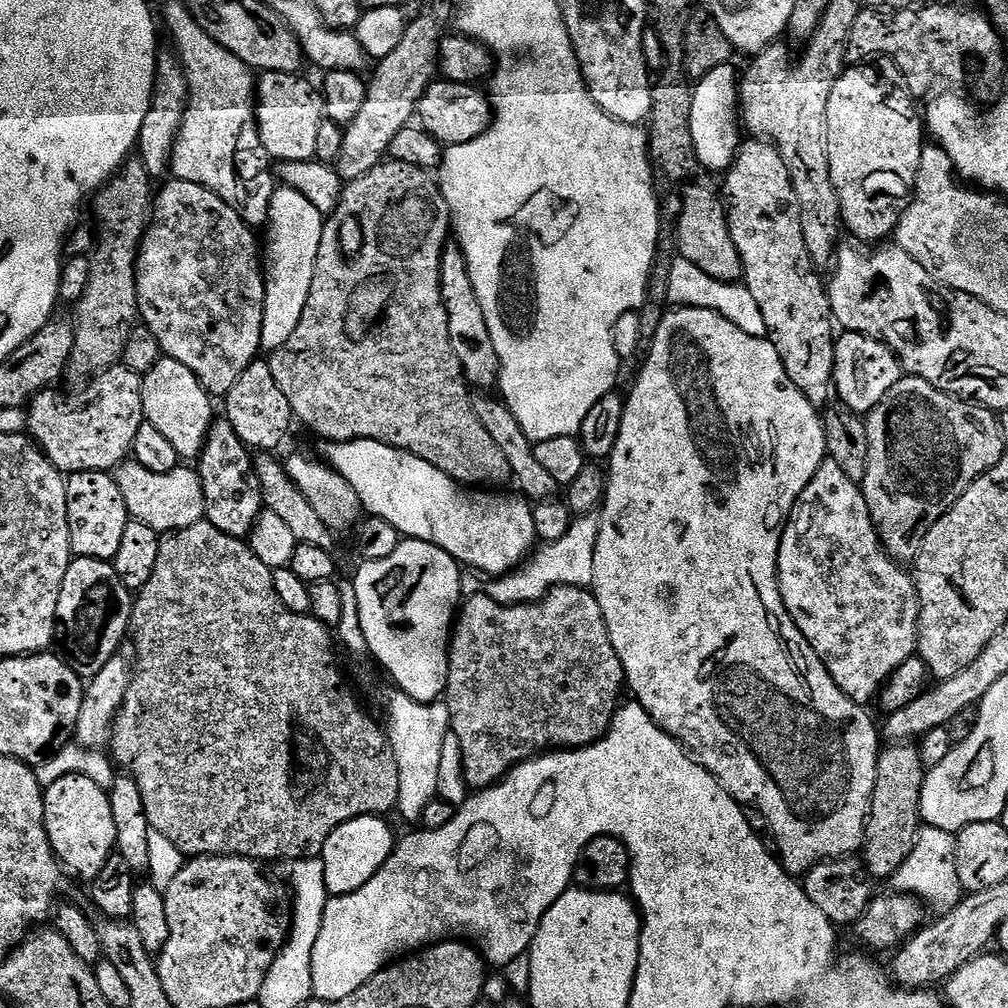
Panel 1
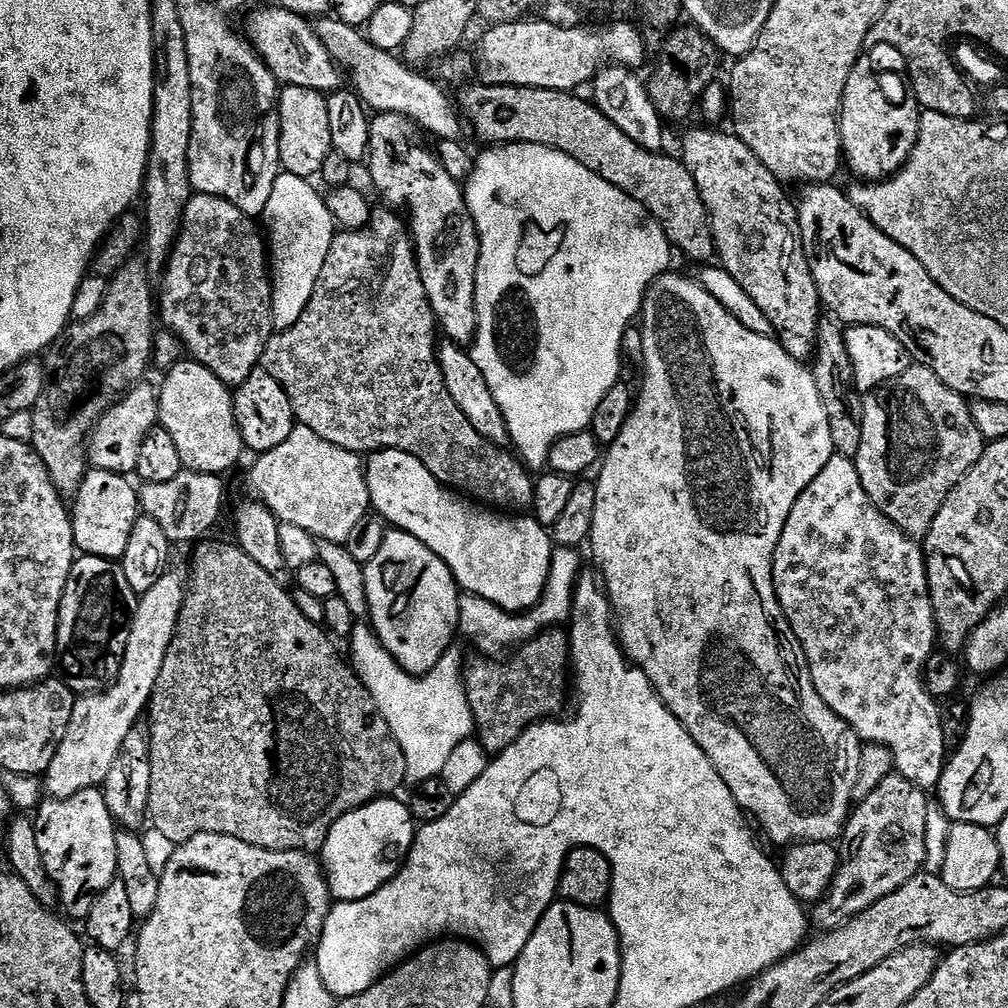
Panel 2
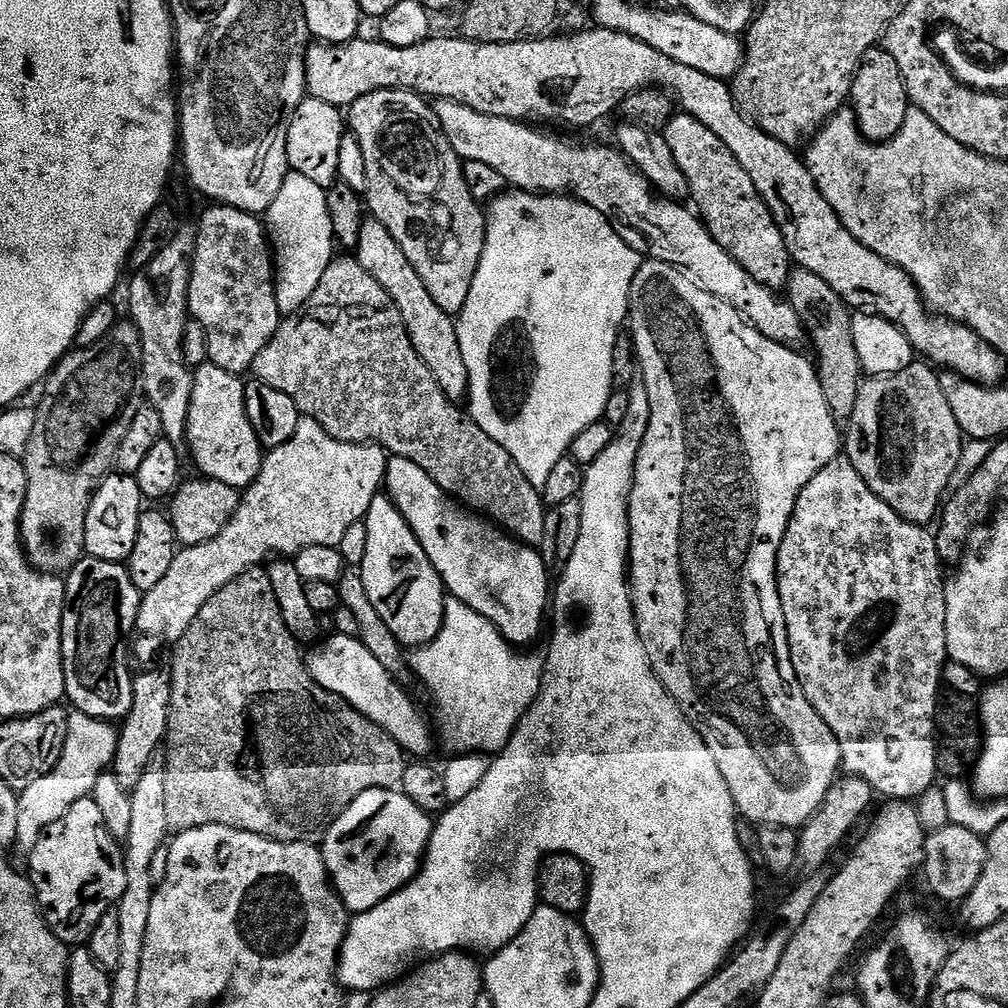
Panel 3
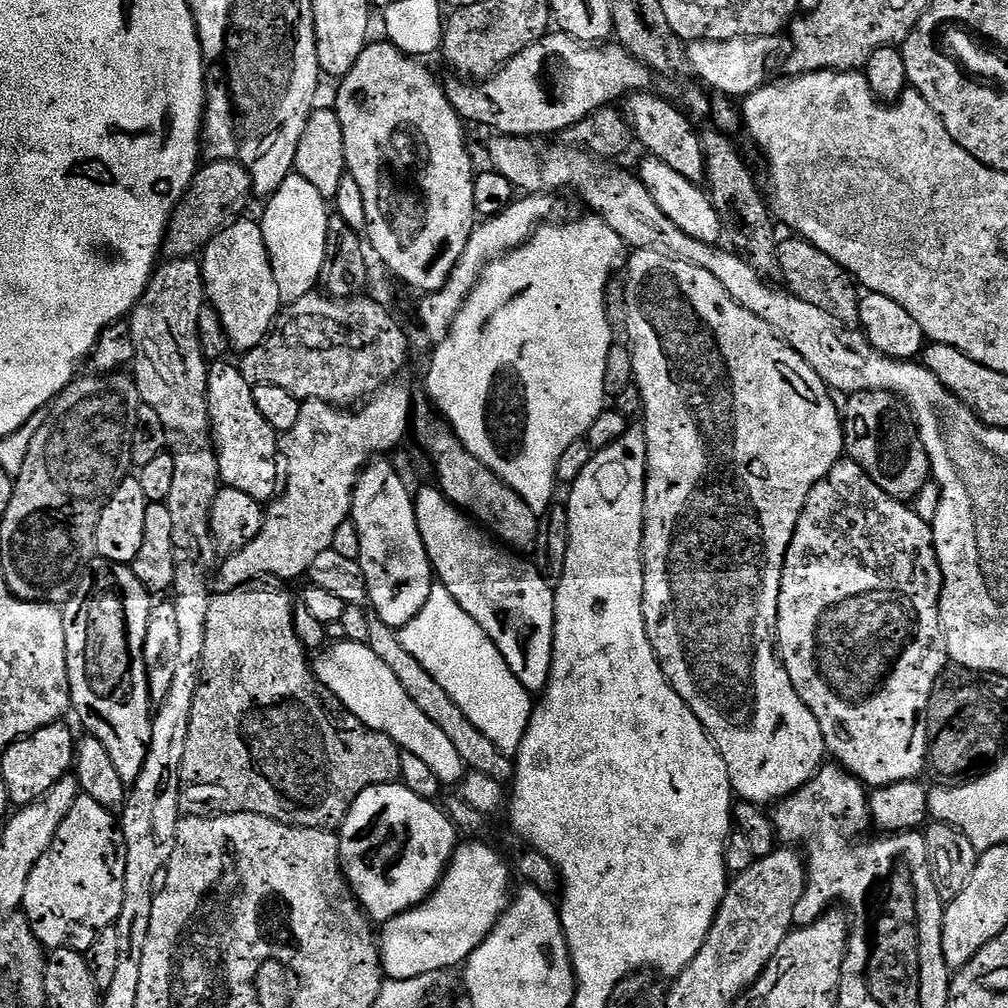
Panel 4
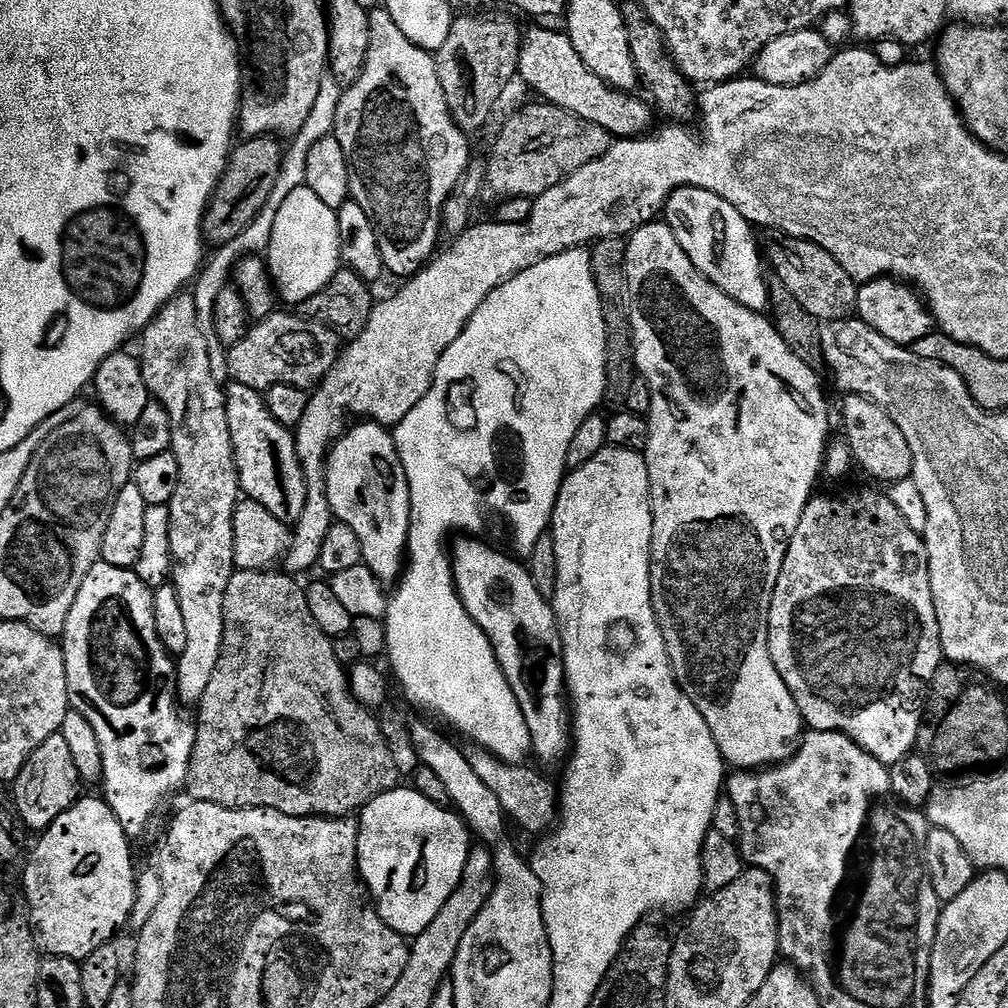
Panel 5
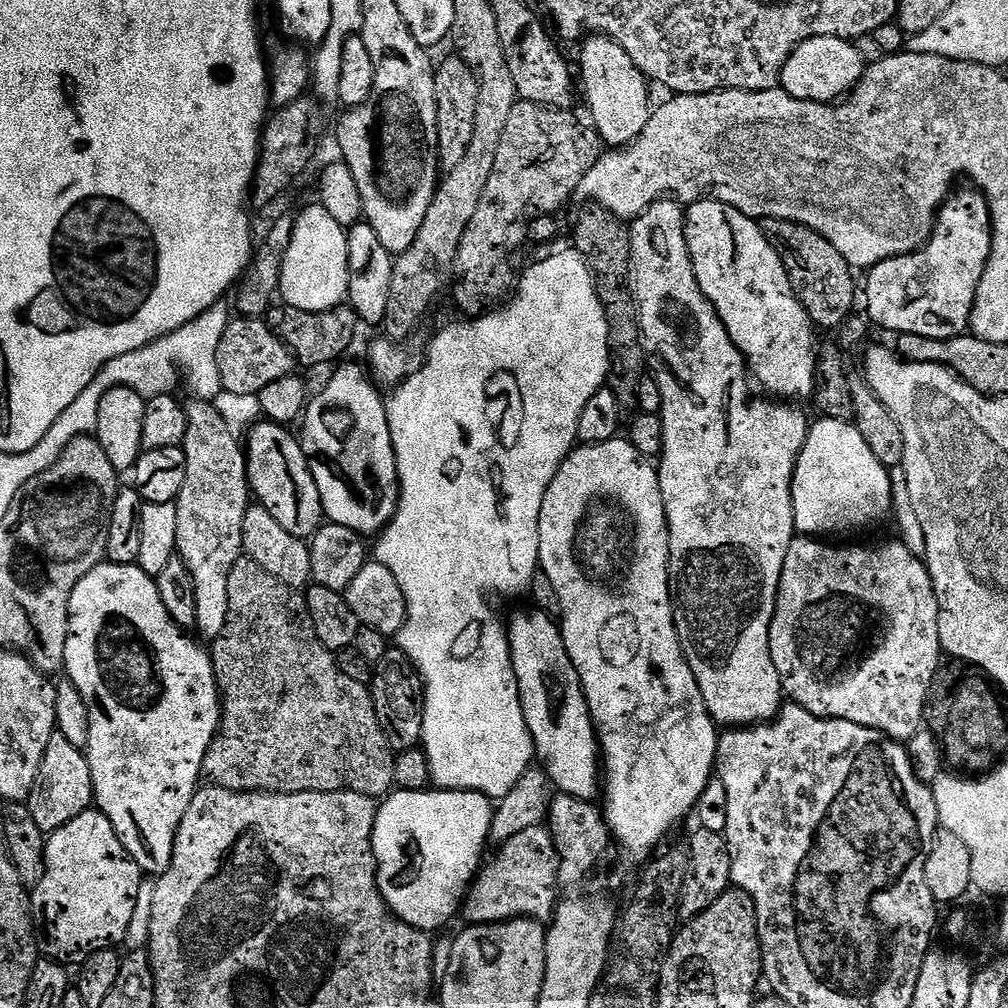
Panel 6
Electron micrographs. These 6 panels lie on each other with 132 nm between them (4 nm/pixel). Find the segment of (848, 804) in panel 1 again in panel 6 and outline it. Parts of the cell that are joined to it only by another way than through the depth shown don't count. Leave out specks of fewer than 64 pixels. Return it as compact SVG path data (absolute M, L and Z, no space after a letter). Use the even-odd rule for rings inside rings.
M661 198L652 204L644 211L641 216L636 217L631 221L630 231L632 233L632 294L636 298L636 315L640 322L640 335L644 341L644 354L646 357L647 367L650 369L650 375L658 382L658 390L662 394L662 406L659 410L660 421L662 422L662 450L658 457L658 471L660 473L660 489L662 490L662 498L664 499L664 509L666 510L666 522L668 523L668 588L672 591L672 613L674 614L674 626L676 627L676 637L680 643L680 648L684 651L686 662L690 666L690 670L694 674L694 678L698 682L698 690L702 690L702 698L704 705L712 719L720 726L755 726L758 724L767 724L775 720L776 716L782 707L782 689L780 687L780 679L778 678L778 670L772 661L770 654L770 622L774 618L774 610L776 609L776 595L778 594L778 586L782 578L782 566L786 562L786 550L790 550L794 537L797 535L796 523L794 522L794 506L792 505L792 475L796 469L796 463L800 457L802 446L808 437L808 429L810 420L807 420L802 413L799 412L799 407L789 406L784 402L777 402L772 398L763 398L764 400L752 400L752 388L750 383L750 373L744 362L744 355L738 350L738 346L734 346L734 342L730 338L730 334L726 330L726 326L722 322L722 318L718 318L718 314L714 310L714 306L706 298L706 294L702 294L702 290L696 281L696 275L692 269L692 260L688 257L688 247L686 246L686 234L684 233L684 213L685 209L681 207L675 199Z

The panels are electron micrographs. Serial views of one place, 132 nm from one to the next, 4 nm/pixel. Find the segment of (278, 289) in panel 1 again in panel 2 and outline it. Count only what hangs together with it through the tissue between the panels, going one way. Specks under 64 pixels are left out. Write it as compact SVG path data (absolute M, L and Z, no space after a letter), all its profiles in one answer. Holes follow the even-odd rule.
M281 171L274 182L274 190L270 190L270 202L266 202L262 217L266 248L270 253L273 326L276 332L285 332L298 322L298 318L302 318L302 310L306 310L314 294L314 286L318 286L322 266L326 266L326 254L330 254L332 240L338 231L327 199L319 196L312 186L312 180L303 180L300 176Z

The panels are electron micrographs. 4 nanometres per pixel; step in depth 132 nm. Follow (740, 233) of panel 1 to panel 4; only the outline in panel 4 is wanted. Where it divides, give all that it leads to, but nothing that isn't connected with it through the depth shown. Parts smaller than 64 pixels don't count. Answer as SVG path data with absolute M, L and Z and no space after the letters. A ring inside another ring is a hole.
M652 90L633 92L626 100L626 105L628 104L626 115L632 121L632 130L639 147L641 144L647 155L657 156L659 160L666 162L670 170L678 170L682 178L703 185L706 180L706 169L704 147L700 141L701 133L698 128L696 132L695 126L691 124L693 121L679 107L676 109L670 101L663 100L654 93L655 91Z

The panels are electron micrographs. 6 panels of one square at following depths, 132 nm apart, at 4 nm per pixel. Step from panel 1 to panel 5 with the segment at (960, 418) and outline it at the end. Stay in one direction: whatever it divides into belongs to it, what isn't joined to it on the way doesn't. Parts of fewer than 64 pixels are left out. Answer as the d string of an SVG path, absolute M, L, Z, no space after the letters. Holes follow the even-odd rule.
M845 395L844 399L844 436L848 449L852 451L852 459L861 464L876 480L885 480L888 484L896 484L899 480L907 481L912 474L912 455L910 442L906 442L906 434L898 430L894 418L886 414L882 406L865 396Z

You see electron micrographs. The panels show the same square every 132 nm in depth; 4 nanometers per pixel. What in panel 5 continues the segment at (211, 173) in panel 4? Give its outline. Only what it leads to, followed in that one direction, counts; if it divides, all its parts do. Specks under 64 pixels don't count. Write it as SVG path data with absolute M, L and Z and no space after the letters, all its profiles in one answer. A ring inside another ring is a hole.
M253 136L243 142L245 144L237 143L233 147L220 185L204 211L204 238L212 246L234 242L234 238L238 238L238 234L242 234L242 230L246 230L246 226L258 218L258 210L266 206L266 198L274 194L274 186L278 182L285 153L281 141L275 136Z

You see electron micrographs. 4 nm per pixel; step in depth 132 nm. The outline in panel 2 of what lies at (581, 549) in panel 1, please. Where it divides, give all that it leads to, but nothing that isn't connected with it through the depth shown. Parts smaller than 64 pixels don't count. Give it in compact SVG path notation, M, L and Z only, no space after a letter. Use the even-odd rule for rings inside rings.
M553 563L542 598L527 612L519 614L502 610L494 606L494 602L486 602L486 598L461 595L459 635L473 640L480 647L479 651L484 654L500 654L503 653L500 652L503 648L512 650L519 645L527 644L540 633L555 629L560 626L560 623L563 625L571 617L572 595L576 589L576 581L580 579L581 575L582 568L576 564Z

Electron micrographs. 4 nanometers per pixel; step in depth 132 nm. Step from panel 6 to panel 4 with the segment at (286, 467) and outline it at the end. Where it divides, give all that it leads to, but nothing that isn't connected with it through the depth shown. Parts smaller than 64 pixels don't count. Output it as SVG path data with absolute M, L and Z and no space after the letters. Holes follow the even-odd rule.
M227 359L214 360L208 369L208 420L212 423L212 442L216 446L220 478L227 487L242 490L242 494L250 494L250 498L271 502L277 499L282 484L282 448L278 443L278 434L270 422L262 418L258 406L254 406L253 385L248 383L235 363L228 363Z

